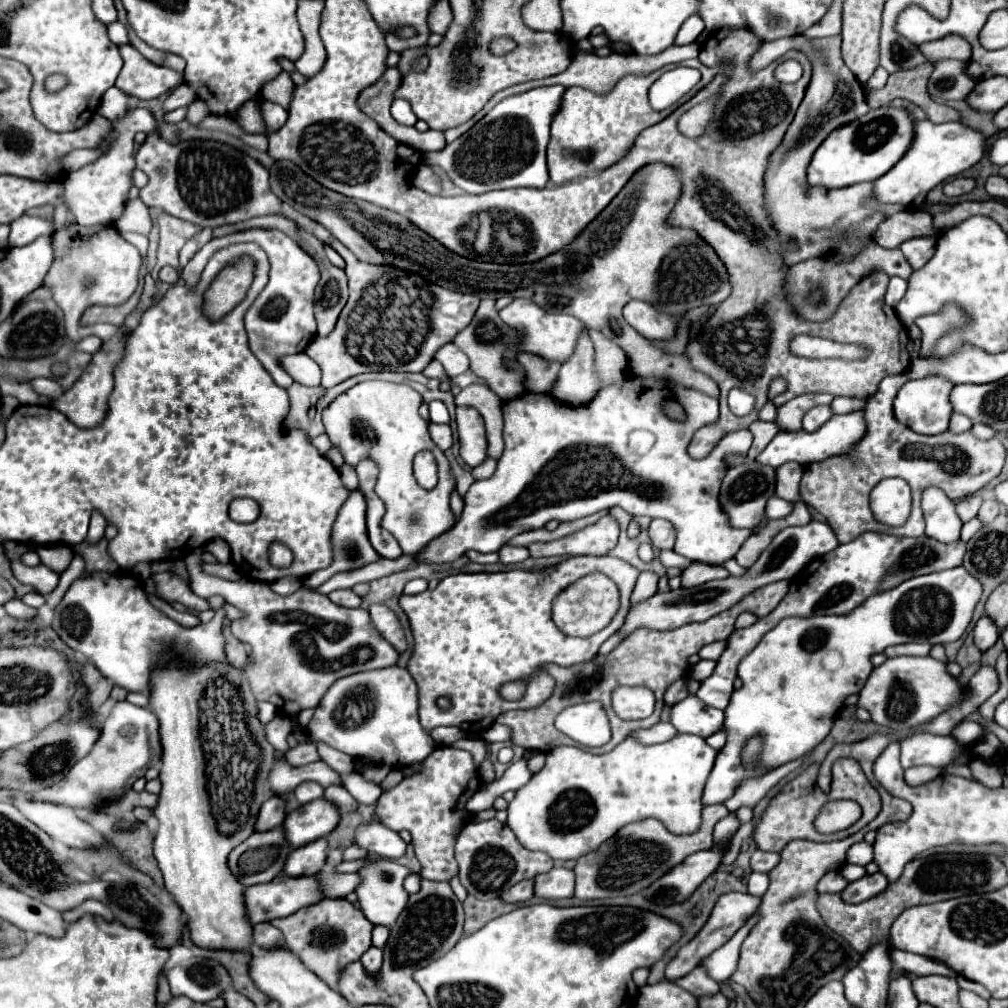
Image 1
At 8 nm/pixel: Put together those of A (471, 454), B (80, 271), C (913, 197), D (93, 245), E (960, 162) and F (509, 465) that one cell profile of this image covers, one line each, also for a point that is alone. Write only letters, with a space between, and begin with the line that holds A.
A
B D
C E
F

